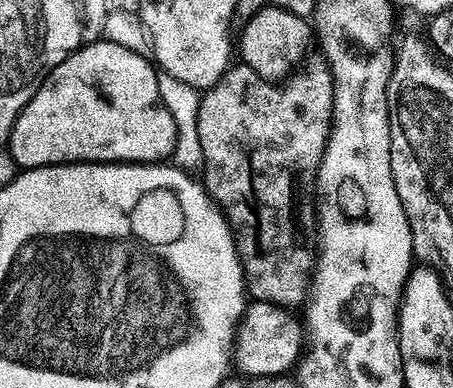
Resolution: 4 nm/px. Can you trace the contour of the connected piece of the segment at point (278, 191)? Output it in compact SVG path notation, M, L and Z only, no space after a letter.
M321 54L306 55L303 63L289 73L280 82L264 80L251 66L240 62L234 63L223 74L214 88L208 89L199 102L199 146L203 146L203 187L209 193L214 204L225 213L233 238L237 242L237 253L241 259L241 269L245 272L245 287L253 300L266 300L269 304L277 304L281 308L296 309L296 304L304 305L311 292L313 274L317 266L319 251L319 212L315 207L315 189L317 188L317 171L324 158L328 146L330 129L333 127L333 74L329 62Z

